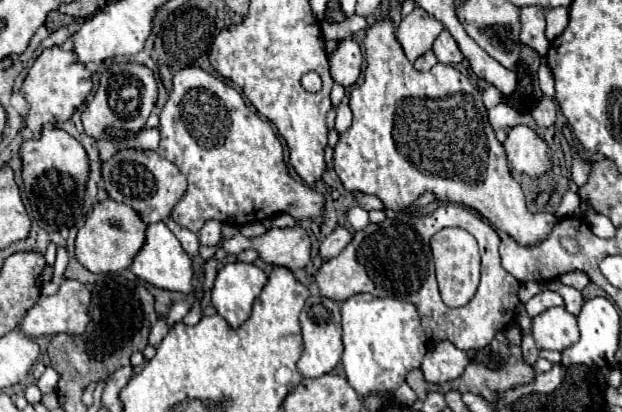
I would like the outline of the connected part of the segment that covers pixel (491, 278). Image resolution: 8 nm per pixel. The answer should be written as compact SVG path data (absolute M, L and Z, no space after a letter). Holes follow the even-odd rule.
M448 203L440 205L430 215L402 215L386 219L380 225L370 223L366 229L356 231L354 239L350 241L352 249L346 247L338 257L324 261L314 275L314 281L320 293L332 301L344 301L356 293L408 299L420 311L422 327L432 343L450 341L464 351L480 349L486 347L498 331L506 329L516 319L518 279L504 271L504 267L500 265L498 245L500 237L486 219L464 205ZM444 227L462 227L472 233L478 239L482 255L482 281L478 287L478 295L474 295L474 301L458 309L448 307L440 299L438 281L434 275L434 261L430 253L430 237Z

